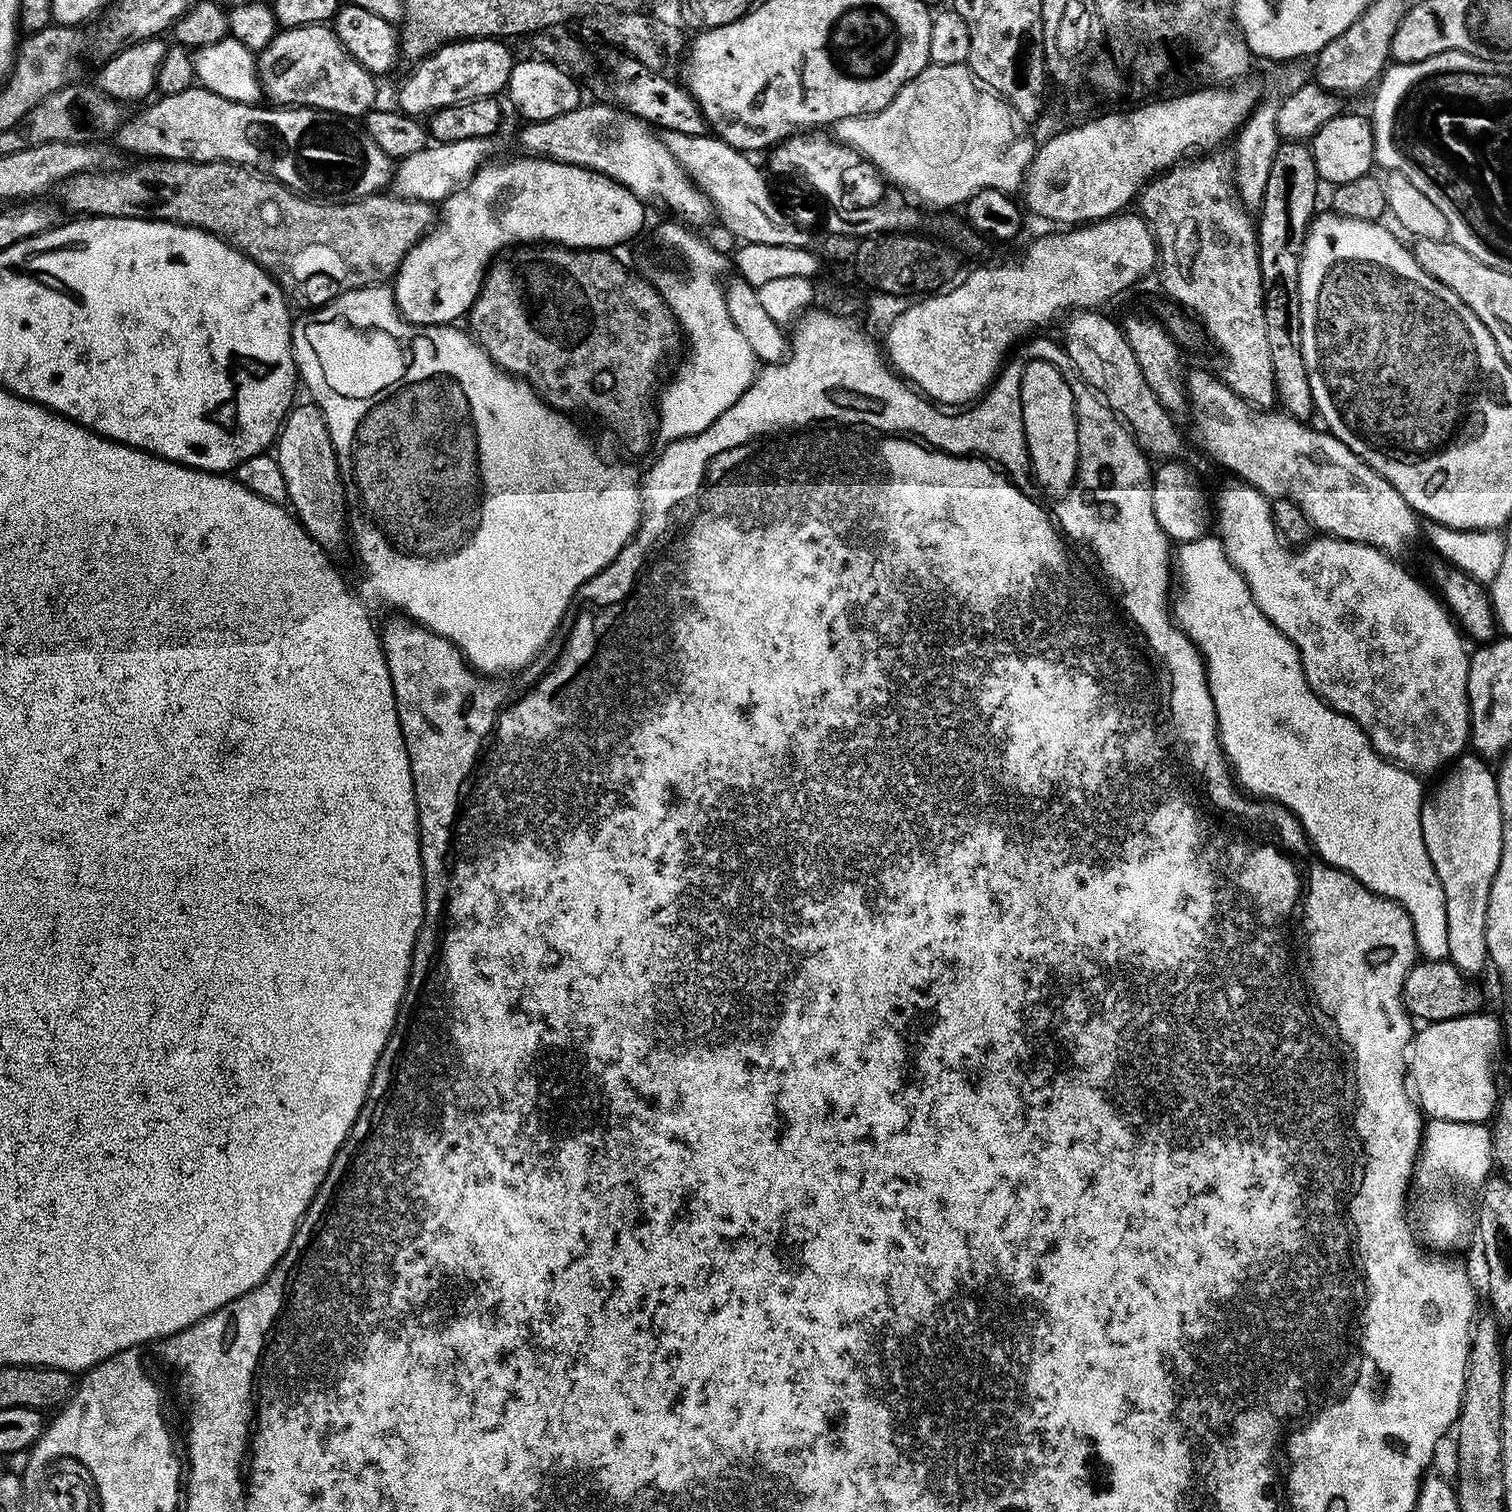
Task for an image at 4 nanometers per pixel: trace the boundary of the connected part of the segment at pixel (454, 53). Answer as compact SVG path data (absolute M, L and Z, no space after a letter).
M470 40L455 41L441 45L435 53L425 57L414 74L403 84L399 94L399 109L408 116L424 118L424 115L433 115L445 108L463 107L465 104L473 103L475 100L491 99L501 95L508 86L516 58L513 57L509 48L503 41Z

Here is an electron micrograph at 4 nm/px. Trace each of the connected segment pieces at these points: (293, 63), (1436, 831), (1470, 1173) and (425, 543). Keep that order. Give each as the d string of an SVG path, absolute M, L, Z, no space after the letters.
M311 24L310 26L302 29L293 29L285 31L279 37L278 46L280 44L280 57L276 60L276 65L272 68L272 73L266 76L266 92L269 96L272 95L271 103L276 106L299 106L302 108L313 108L318 112L325 114L331 114L337 118L364 118L367 117L368 113L373 111L374 105L372 104L376 100L376 84L377 81L374 79L371 72L367 72L363 66L361 66L357 60L347 52L342 46L342 42L336 37L335 31L328 24Z
M1464 754L1451 765L1448 777L1437 786L1431 789L1430 795L1425 799L1424 805L1420 807L1420 821L1422 822L1422 838L1426 842L1426 850L1430 854L1430 862L1438 874L1438 882L1442 882L1442 890L1446 898L1446 940L1448 942L1448 959L1465 974L1480 972L1489 963L1488 947L1486 946L1486 910L1490 902L1490 886L1494 882L1494 874L1498 874L1498 862L1502 854L1502 814L1498 806L1498 786L1496 785L1495 771L1489 763L1475 754Z
M1432 1120L1427 1125L1426 1139L1422 1144L1422 1159L1418 1164L1418 1180L1428 1189L1440 1192L1448 1184L1479 1187L1486 1182L1493 1168L1492 1129L1487 1123Z
M380 290L369 291L367 293L369 296L365 300L360 300L353 308L348 308L345 312L338 313L333 320L320 320L317 324L306 325L304 332L297 331L292 338L292 353L296 359L299 383L303 387L304 384L308 387L308 392L312 395L313 402L317 404L313 405L318 409L320 415L323 416L330 434L330 442L336 451L336 461L340 467L340 479L344 485L344 494L347 500L346 508L350 513L350 540L356 543L356 556L360 559L361 566L364 567L364 580L368 583L369 590L378 599L385 600L392 608L401 608L410 619L416 620L412 622L419 625L420 628L447 642L477 673L479 673L478 671L489 672L490 675L496 676L499 672L516 672L519 668L526 667L551 642L552 635L556 632L556 627L563 622L564 615L567 614L568 607L572 604L572 599L580 592L580 587L583 584L590 583L595 576L602 575L619 558L620 551L627 544L629 547L633 543L642 519L641 489L637 485L635 488L618 469L611 468L608 464L603 464L600 461L599 454L586 441L580 440L575 426L568 421L571 419L565 418L555 410L549 410L548 406L531 389L519 386L507 372L497 368L475 339L469 338L467 340L464 336L456 336L453 340L431 340L428 337L431 335L421 334L400 315L399 310L396 309L395 299L391 295L383 296L382 293L376 291Z

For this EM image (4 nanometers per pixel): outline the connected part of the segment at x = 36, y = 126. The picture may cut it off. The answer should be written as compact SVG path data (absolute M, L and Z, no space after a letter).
M72 82L44 96L39 107L28 118L26 132L22 134L23 143L36 148L46 143L86 144L104 142L102 140L107 136L108 139L115 137L122 123L121 105L113 97L93 88L79 88Z

